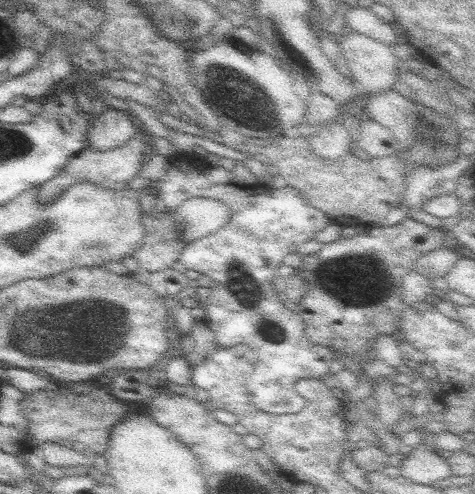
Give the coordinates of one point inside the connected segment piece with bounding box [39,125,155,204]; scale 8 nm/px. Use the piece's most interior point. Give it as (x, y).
(113, 169)

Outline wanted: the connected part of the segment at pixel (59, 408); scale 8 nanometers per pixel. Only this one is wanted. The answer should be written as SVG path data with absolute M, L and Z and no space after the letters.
M55 385L28 393L24 396L22 410L28 415L28 433L34 447L41 448L48 442L60 444L70 450L99 459L109 448L111 432L118 422L122 422L132 410L126 402L116 398L104 389L94 389L88 394L78 394L72 390L62 390Z

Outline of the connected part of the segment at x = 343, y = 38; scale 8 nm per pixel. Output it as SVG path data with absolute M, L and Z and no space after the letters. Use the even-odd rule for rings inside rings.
M346 31L340 37L342 55L348 63L353 82L359 87L363 97L392 89L399 77L398 56L395 46L382 44L356 31Z

